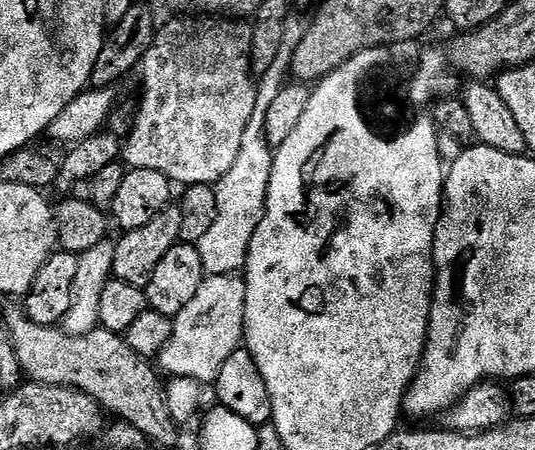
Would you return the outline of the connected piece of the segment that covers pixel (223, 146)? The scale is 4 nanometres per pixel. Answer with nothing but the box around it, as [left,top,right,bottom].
[122,16,256,188]

